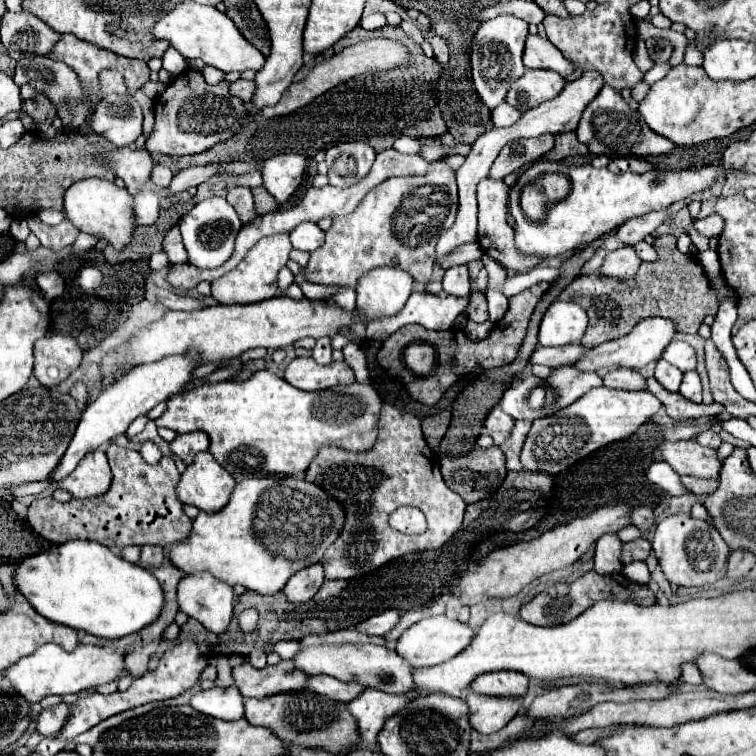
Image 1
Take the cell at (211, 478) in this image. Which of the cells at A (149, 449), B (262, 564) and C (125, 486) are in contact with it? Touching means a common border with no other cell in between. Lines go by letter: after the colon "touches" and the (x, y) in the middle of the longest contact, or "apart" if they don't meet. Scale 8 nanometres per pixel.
A: apart
B: touches (222, 507)
C: touches (176, 491)

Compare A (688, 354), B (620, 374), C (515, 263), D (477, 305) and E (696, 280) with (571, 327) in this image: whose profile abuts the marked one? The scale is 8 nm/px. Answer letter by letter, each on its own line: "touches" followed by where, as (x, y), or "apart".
A: apart
B: apart
C: apart
D: apart
E: touches (583, 309)

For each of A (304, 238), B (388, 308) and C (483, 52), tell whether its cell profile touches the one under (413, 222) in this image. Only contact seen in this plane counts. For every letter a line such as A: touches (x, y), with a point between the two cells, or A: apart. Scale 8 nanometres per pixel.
A: touches (321, 244)
B: touches (388, 266)
C: apart

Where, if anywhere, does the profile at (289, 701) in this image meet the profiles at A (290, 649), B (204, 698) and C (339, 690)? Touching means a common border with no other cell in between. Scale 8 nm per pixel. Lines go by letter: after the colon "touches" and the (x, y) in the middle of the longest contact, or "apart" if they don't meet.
A: apart
B: touches (243, 708)
C: touches (325, 695)

